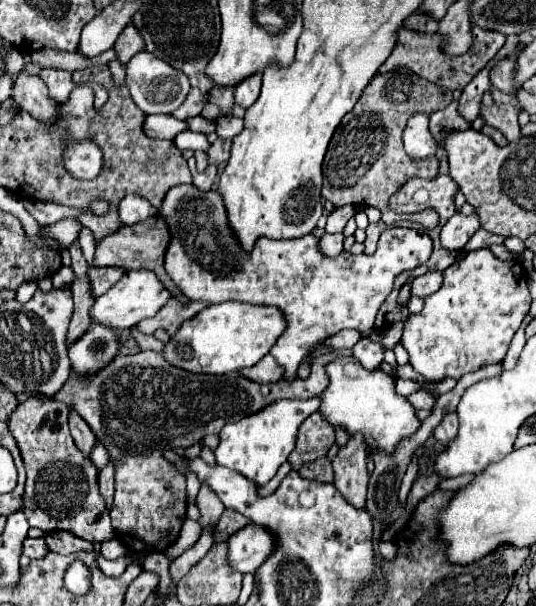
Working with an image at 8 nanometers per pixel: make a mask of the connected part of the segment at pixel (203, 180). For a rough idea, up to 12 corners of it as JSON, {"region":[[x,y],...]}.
{"region":[[189,159],[193,183],[201,191],[213,187],[217,165],[211,163],[203,173],[197,173],[195,159]]}

